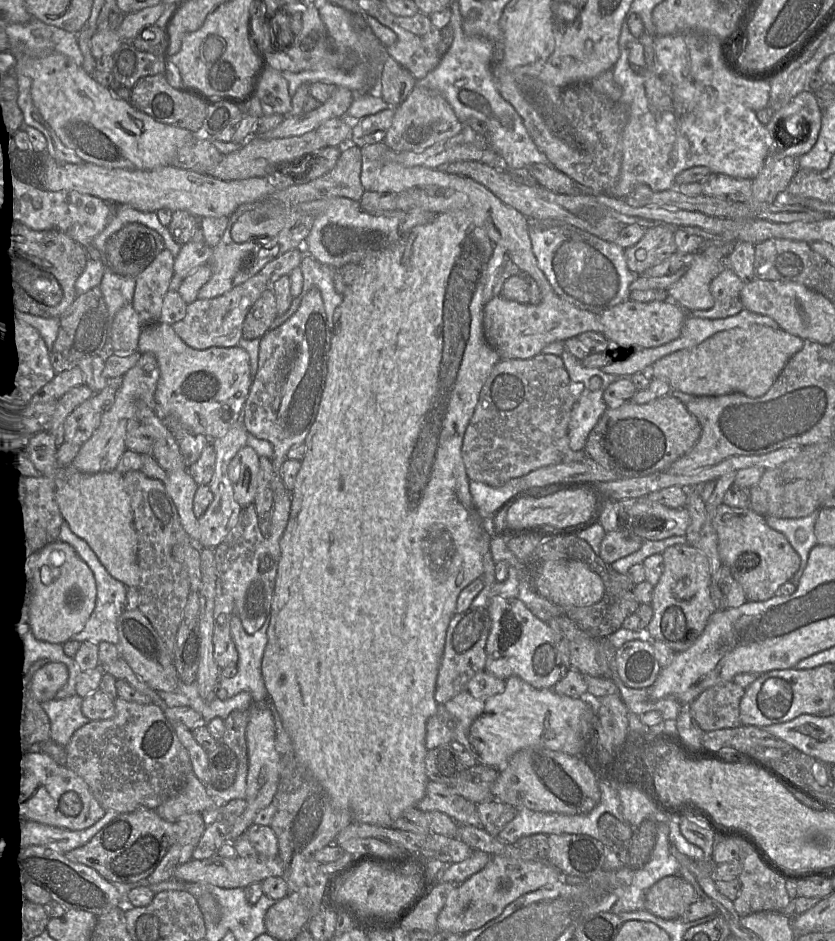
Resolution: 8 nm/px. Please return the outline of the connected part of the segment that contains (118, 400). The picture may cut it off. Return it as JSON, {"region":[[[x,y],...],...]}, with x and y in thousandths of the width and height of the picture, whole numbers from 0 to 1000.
{"region":[[[182,375],[169,376],[163,387],[143,404],[143,412],[135,430],[122,441],[117,454],[97,474],[85,493],[89,498],[104,504],[132,502],[139,498],[145,485],[151,479],[152,459],[162,452],[168,452],[163,445],[163,427],[170,425],[178,434],[187,434],[184,419],[190,400],[192,393],[187,379]]]}

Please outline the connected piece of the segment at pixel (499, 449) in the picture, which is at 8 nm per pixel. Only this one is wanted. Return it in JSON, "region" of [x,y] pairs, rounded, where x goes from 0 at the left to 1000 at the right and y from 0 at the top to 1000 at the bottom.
{"region":[[[647,375],[635,382],[599,383],[576,413],[556,461],[552,479],[562,510],[599,518],[611,509],[626,507],[648,496],[692,491],[704,486],[699,478],[686,479],[681,475],[680,451],[693,421],[684,414],[683,402],[671,378]]]}

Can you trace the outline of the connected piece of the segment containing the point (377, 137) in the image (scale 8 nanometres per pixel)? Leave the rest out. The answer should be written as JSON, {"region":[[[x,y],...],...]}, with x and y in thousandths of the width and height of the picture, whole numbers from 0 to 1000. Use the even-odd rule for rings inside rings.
{"region":[[[466,114],[448,122],[423,129],[419,152],[434,157],[460,151],[473,121],[473,114]]]}

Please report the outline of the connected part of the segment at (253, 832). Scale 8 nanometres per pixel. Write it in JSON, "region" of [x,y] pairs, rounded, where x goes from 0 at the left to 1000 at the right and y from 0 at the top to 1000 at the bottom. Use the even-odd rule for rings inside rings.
{"region":[[[302,876],[278,897],[287,911],[333,911],[333,893],[323,878]]]}

